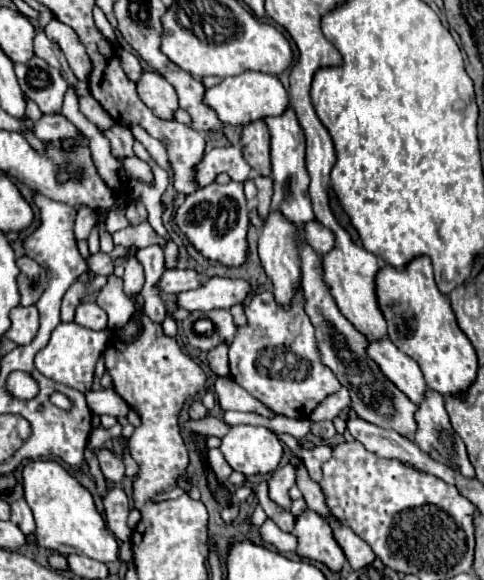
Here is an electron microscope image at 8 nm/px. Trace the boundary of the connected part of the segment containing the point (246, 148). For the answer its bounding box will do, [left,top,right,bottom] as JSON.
[242,120,270,176]

